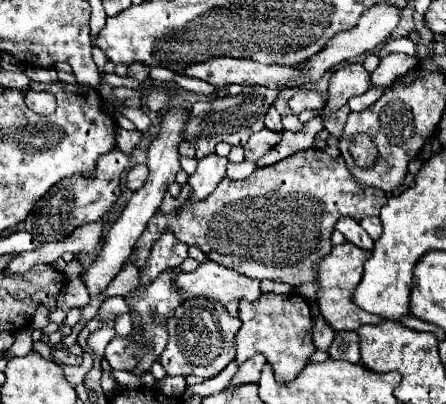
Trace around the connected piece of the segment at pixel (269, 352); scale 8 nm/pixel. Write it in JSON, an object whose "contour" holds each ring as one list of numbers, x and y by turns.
{"contour":[[296,292,292,294,262,294,256,302,240,302,240,320,242,328,236,334,236,360,242,364,256,352,262,352,266,360,274,366,274,374,278,382,294,380,304,366,308,364,310,356,314,354,316,346,312,346,312,316,310,306,304,298]]}

